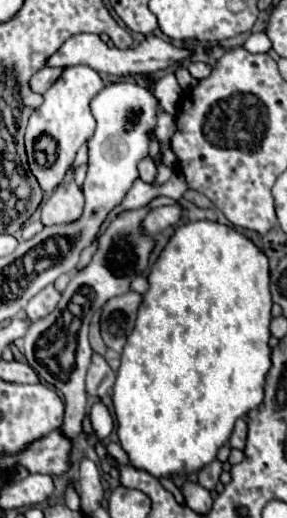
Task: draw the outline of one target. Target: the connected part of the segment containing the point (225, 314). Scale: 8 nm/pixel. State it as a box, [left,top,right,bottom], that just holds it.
[113,222,271,478]

